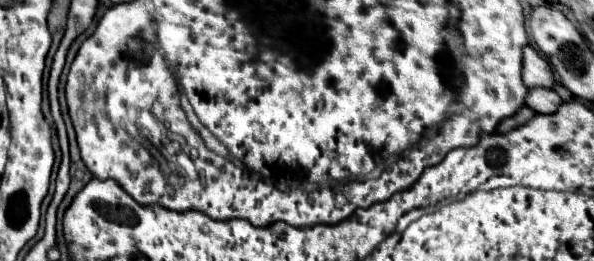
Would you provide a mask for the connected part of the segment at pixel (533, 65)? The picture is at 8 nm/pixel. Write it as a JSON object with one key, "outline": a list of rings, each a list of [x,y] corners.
{"outline":[[[523,48],[523,84],[527,88],[553,88],[555,78],[551,66],[531,48]]]}

